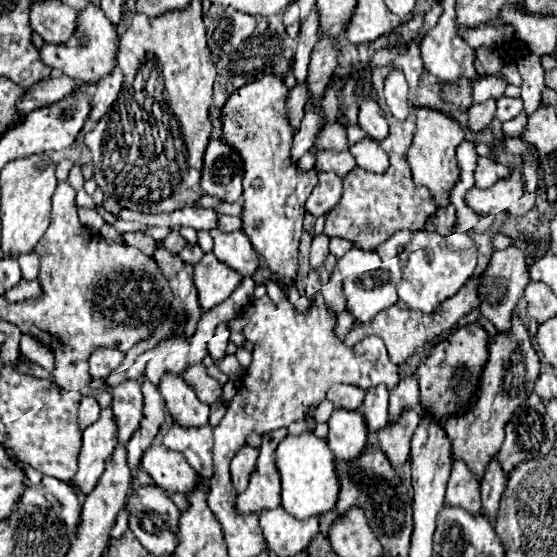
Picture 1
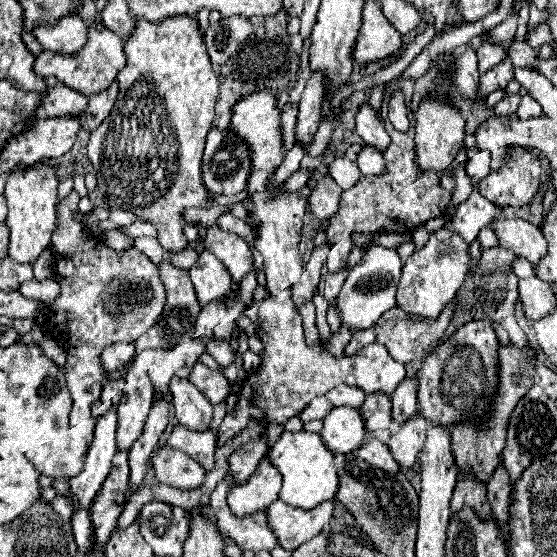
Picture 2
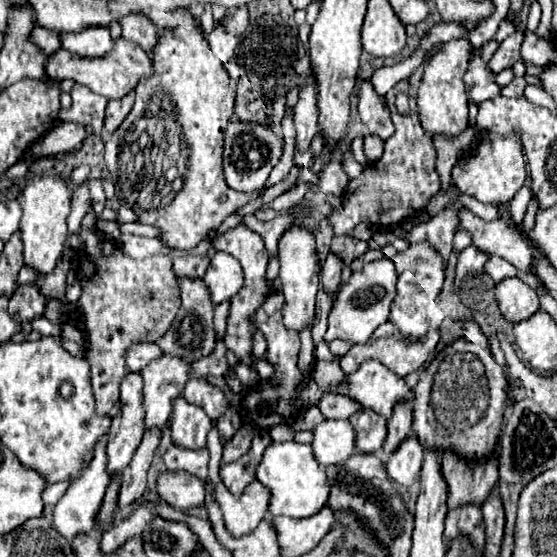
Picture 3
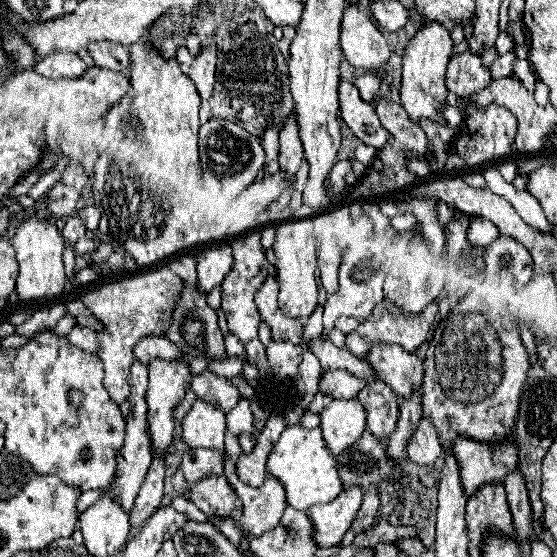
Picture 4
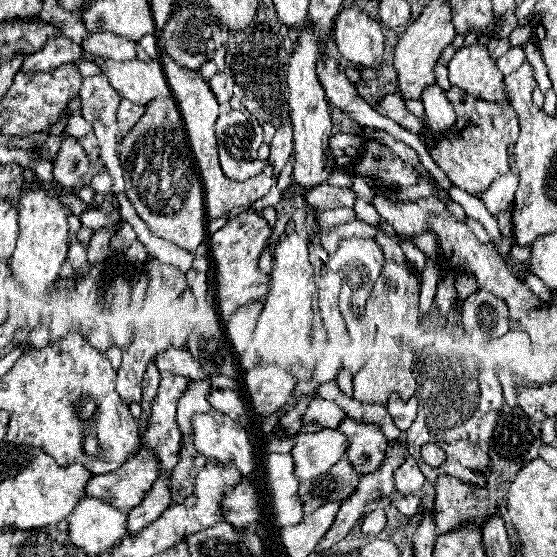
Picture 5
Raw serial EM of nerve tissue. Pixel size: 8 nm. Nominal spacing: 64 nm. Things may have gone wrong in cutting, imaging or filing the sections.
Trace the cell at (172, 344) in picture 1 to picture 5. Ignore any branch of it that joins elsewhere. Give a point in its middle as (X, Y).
(161, 434)

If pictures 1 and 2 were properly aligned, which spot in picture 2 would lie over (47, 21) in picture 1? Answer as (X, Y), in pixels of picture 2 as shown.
(44, 27)

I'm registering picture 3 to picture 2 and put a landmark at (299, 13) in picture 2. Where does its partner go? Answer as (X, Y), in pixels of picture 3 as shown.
(302, 1)

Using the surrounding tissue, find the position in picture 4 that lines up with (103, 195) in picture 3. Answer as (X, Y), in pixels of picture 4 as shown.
(96, 221)

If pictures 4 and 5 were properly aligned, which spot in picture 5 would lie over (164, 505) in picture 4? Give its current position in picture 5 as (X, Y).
(177, 505)

